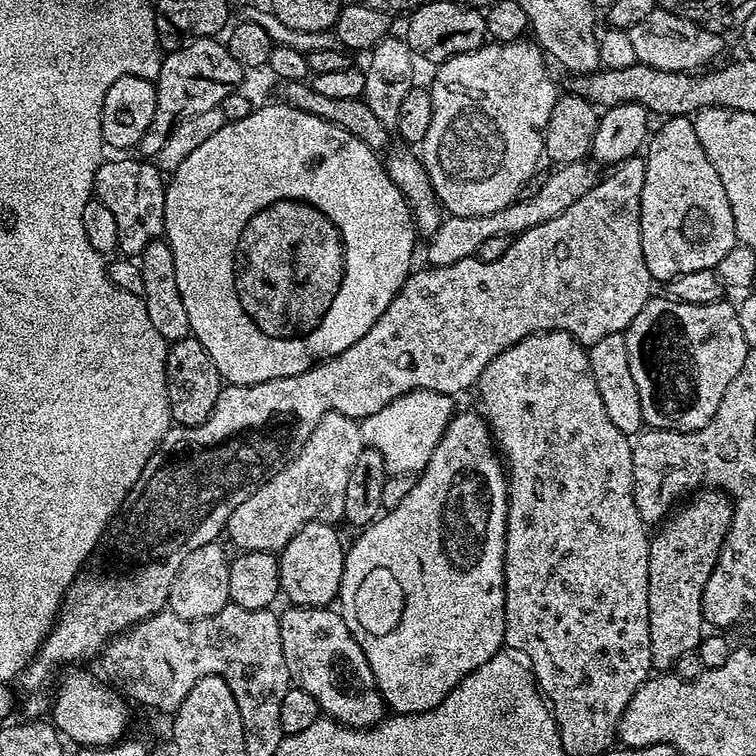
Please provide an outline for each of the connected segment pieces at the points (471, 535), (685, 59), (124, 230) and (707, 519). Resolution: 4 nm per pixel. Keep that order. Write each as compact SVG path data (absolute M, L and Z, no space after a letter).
M457 411L446 426L434 454L423 472L415 477L416 485L387 511L376 517L376 521L359 533L353 544L347 545L344 553L344 569L338 597L338 611L344 617L350 634L362 646L370 670L374 670L376 684L385 705L393 713L425 712L436 708L478 666L482 666L505 647L504 643L504 547L506 546L506 518L508 517L508 478L502 457L494 443L494 433L479 411Z
M659 10L651 12L645 20L638 22L638 26L627 29L627 33L639 63L667 72L695 73L711 65L708 63L724 48L720 41L723 40L721 33L712 32L701 24L687 20L685 16L675 16Z
M148 158L136 160L105 159L98 166L96 175L95 199L100 200L114 213L118 221L119 251L125 257L136 258L150 242L164 236L164 207L166 206L165 173Z
M700 490L691 498L685 499L655 529L654 535L649 539L648 617L650 618L650 654L652 655L653 669L675 669L678 658L682 658L682 654L699 649L701 639L706 632L706 621L700 605L702 590L706 590L706 582L716 569L716 563L720 557L720 547L728 536L728 527L731 521L732 501L719 490Z

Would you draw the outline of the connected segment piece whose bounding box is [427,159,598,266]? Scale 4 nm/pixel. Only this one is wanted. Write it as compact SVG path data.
M587 159L561 164L555 170L557 172L550 173L548 177L545 175L541 179L534 198L518 199L494 214L485 216L449 215L447 218L441 219L438 230L427 237L427 263L432 266L453 264L467 256L476 256L482 242L486 242L486 238L495 236L515 238L542 222L550 222L550 218L558 218L558 214L562 214L562 210L574 206L574 202L578 202L578 198L582 198L582 194L586 194L593 188L598 179L598 173L595 172L597 169Z

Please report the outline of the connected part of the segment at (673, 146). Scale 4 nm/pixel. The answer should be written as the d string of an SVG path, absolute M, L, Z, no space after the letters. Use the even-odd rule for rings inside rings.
M669 116L661 124L664 125L657 132L655 129L646 148L646 186L642 186L642 254L646 258L646 266L650 270L653 281L667 282L676 276L691 274L694 270L715 269L716 264L722 262L726 254L730 254L730 250L738 241L734 214L730 214L730 202L726 202L726 190L722 190L722 182L718 179L718 174L714 166L710 166L710 158L706 158L706 150L702 150L702 142L698 142L695 123L688 116Z

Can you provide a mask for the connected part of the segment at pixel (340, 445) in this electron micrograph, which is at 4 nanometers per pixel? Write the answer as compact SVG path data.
M337 412L326 414L326 418L322 418L322 422L318 422L318 426L314 426L314 434L310 434L310 438L306 438L306 442L300 447L300 451L289 460L288 464L278 474L274 474L262 487L258 488L254 494L250 494L246 498L246 502L242 502L242 506L238 506L238 510L234 510L234 514L230 514L228 519L228 527L226 536L229 536L234 543L237 544L237 549L246 552L270 552L273 554L279 553L281 548L286 546L286 542L290 542L290 538L294 538L294 534L298 530L302 530L302 526L306 526L310 522L317 520L323 524L335 525L344 520L344 503L346 502L346 481L350 479L350 470L354 470L354 462L358 462L358 454L366 447L363 438L360 437L360 426L355 420L351 420L349 416L343 416Z

